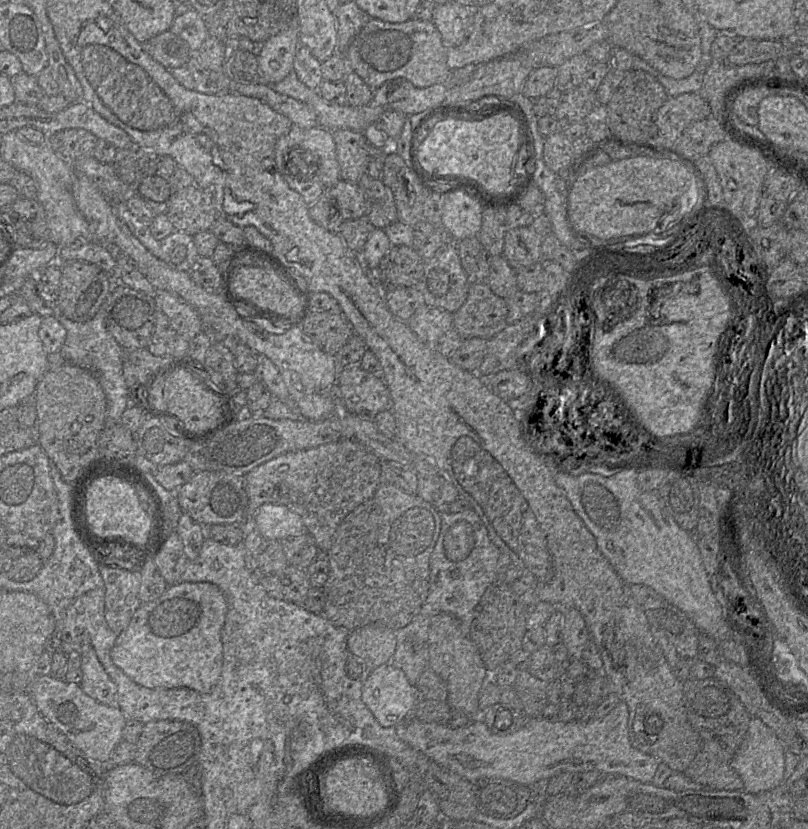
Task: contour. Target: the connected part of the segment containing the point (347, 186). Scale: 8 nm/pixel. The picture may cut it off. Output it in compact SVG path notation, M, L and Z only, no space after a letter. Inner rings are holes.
M340 180L335 186L327 188L325 195L336 201L344 220L367 217L368 199L358 183Z

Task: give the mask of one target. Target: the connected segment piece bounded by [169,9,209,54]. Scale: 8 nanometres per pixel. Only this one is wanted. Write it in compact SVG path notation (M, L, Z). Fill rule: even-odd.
M193 9L180 16L176 15L169 30L186 41L193 54L209 37L205 18Z

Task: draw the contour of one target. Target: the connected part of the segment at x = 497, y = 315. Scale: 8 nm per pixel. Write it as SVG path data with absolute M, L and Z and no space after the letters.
M472 281L464 304L453 313L453 328L464 339L490 339L507 325L506 299L497 296L487 282Z

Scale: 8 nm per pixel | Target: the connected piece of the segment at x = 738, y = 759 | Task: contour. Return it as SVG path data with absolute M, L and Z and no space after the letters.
M751 716L747 732L731 760L731 766L742 778L744 790L758 794L774 789L783 782L785 746L773 729L759 717Z

